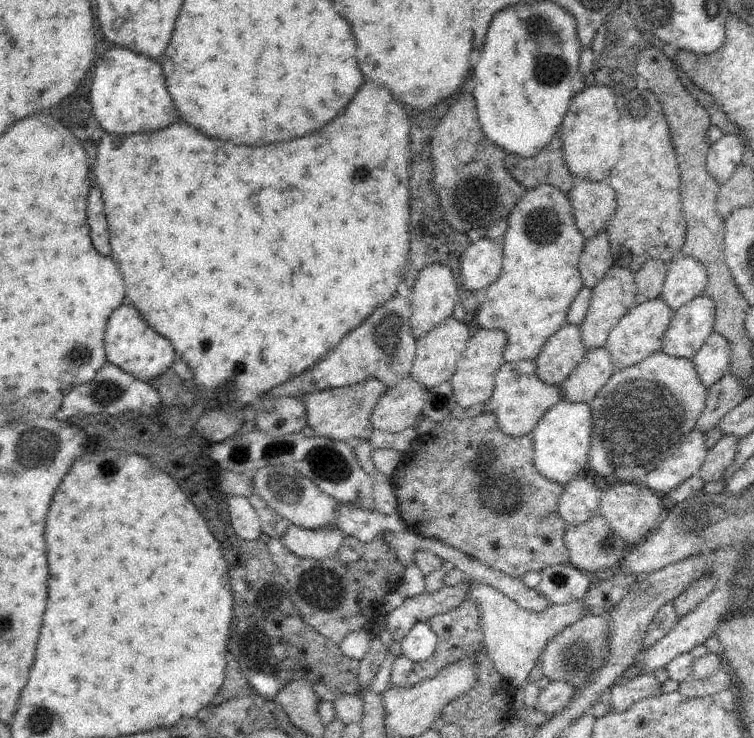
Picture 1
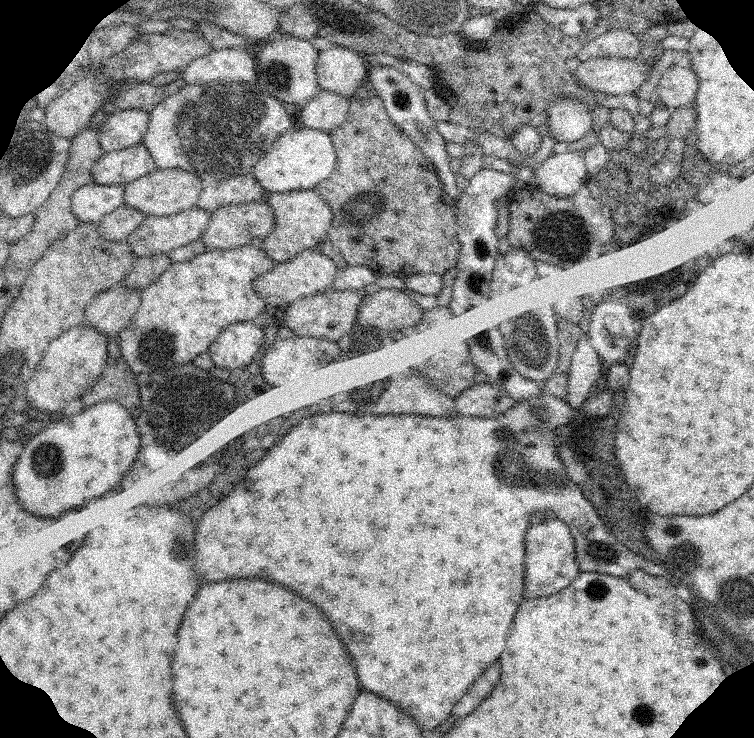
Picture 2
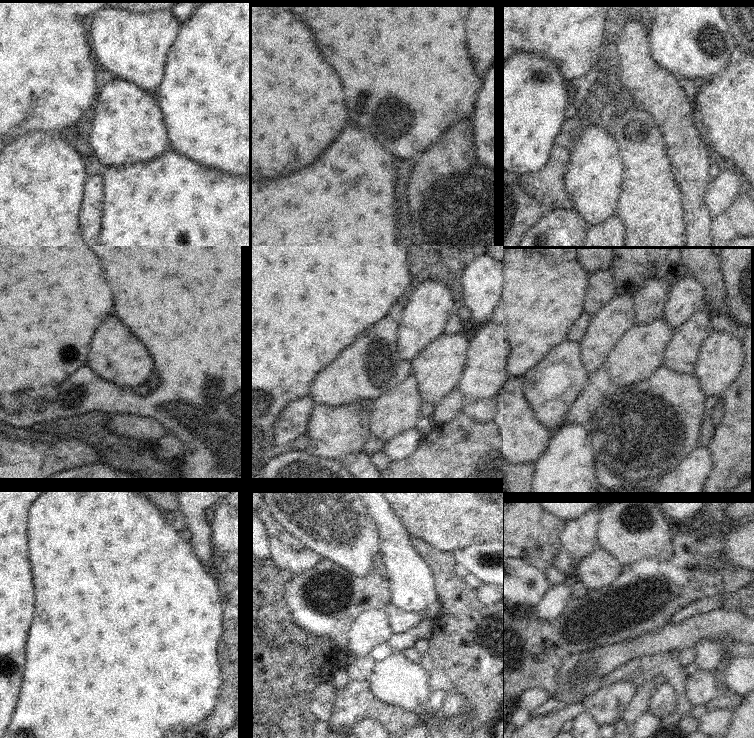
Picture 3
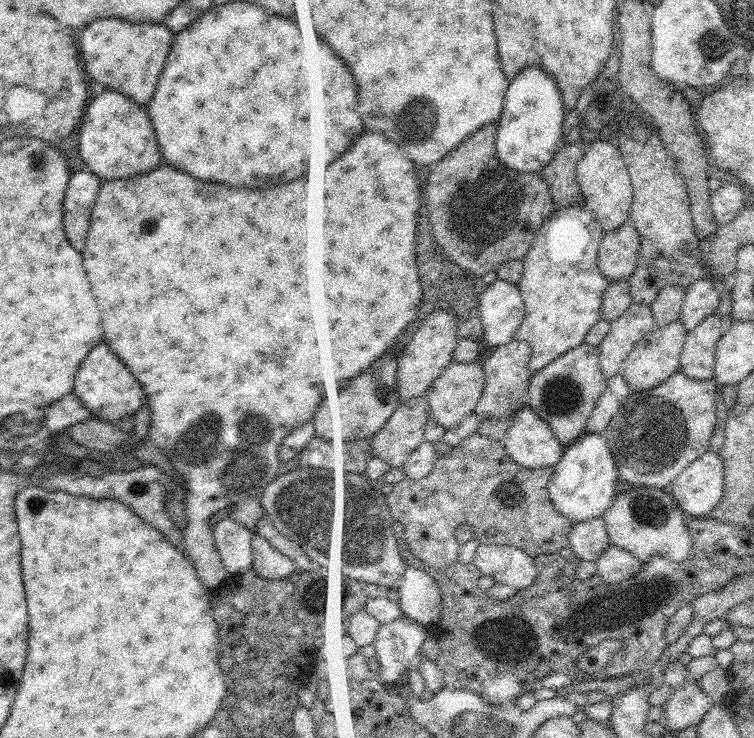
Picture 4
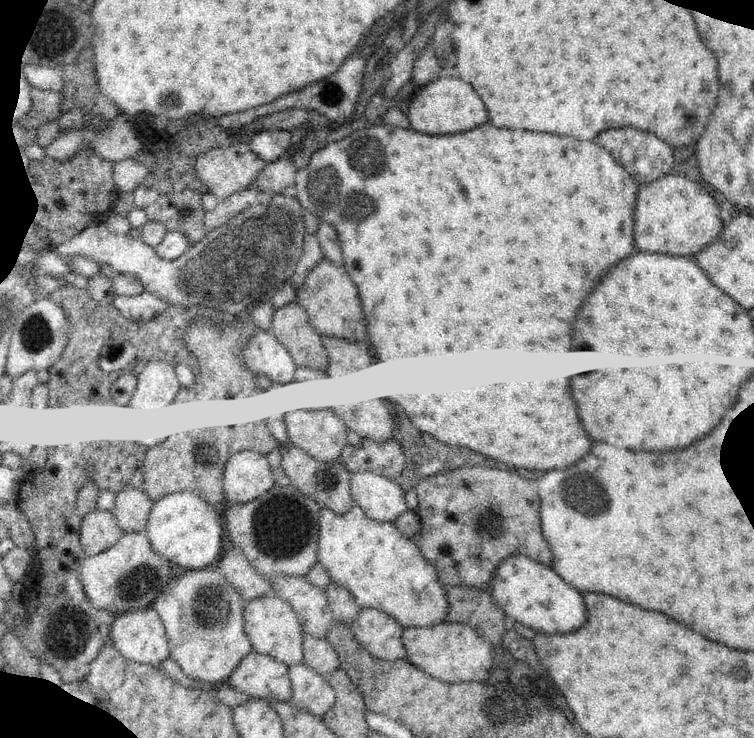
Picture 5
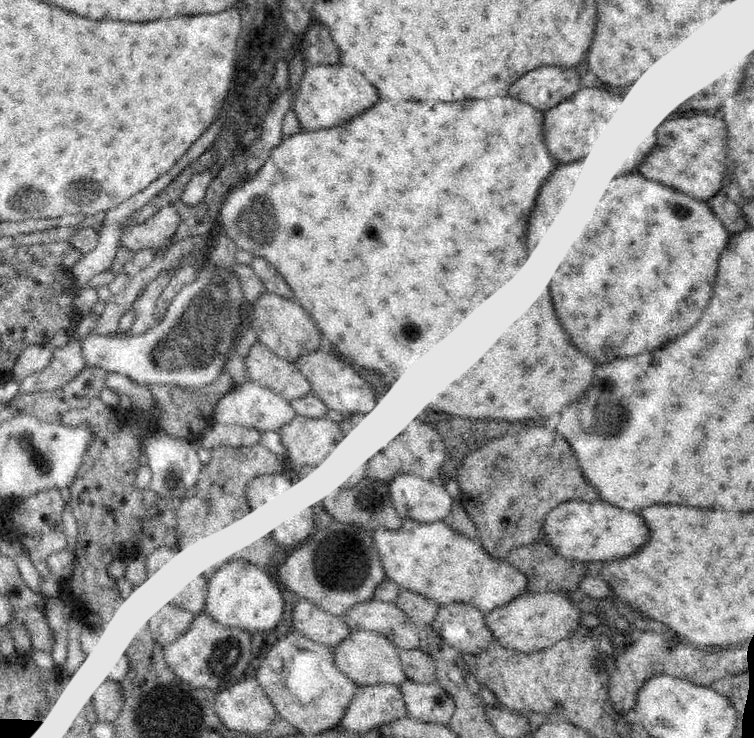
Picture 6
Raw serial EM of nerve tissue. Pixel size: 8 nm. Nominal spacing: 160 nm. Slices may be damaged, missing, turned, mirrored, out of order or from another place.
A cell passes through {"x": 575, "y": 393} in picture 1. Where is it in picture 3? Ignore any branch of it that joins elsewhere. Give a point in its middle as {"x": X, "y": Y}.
{"x": 580, "y": 413}

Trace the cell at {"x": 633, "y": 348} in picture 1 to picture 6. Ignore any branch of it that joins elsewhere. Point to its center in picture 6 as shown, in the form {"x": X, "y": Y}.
{"x": 365, "y": 658}

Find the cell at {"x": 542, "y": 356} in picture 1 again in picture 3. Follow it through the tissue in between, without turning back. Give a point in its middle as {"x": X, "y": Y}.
{"x": 553, "y": 385}

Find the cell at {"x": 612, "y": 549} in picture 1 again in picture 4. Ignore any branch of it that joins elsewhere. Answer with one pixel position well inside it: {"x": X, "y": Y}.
{"x": 617, "y": 565}

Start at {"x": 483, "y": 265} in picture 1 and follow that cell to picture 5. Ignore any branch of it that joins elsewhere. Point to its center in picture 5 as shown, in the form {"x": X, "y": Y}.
{"x": 380, "y": 499}

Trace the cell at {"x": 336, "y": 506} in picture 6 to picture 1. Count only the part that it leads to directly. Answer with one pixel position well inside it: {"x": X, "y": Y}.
{"x": 473, "y": 384}

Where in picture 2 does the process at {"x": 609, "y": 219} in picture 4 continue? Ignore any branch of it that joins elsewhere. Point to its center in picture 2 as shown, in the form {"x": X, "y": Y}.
{"x": 70, "y": 364}

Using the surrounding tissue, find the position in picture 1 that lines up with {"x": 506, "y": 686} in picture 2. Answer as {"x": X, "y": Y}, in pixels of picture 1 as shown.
{"x": 78, "y": 238}

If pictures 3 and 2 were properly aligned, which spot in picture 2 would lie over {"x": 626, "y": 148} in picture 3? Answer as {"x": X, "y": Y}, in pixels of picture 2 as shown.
{"x": 37, "y": 352}

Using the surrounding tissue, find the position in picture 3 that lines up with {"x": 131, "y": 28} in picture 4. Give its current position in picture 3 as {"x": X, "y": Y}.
{"x": 139, "y": 29}

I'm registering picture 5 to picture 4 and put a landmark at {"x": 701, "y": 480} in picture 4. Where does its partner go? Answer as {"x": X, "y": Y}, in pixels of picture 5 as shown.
{"x": 154, "y": 636}

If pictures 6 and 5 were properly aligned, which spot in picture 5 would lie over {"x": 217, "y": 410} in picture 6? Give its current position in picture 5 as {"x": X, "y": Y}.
{"x": 218, "y": 350}

